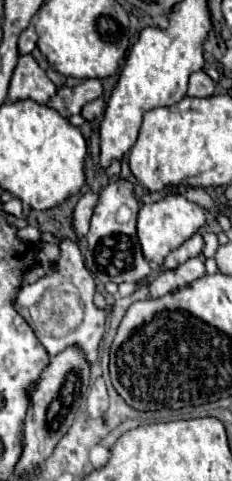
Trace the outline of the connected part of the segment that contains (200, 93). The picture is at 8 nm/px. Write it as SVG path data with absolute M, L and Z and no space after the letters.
M204 70L194 72L190 76L190 84L188 84L188 96L196 96L196 98L208 98L214 94L216 84L206 76Z

